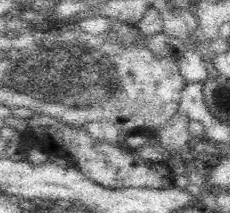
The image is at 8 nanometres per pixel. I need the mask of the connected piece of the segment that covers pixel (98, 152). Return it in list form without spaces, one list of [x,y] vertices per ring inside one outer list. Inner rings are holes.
[[[35,114],[27,119],[28,130],[35,135],[37,147],[47,155],[65,157],[91,181],[103,187],[121,189],[121,187],[139,187],[143,189],[167,189],[174,186],[175,174],[165,161],[148,161],[135,154],[127,145],[109,145],[92,136],[84,126],[70,126],[59,120]]]

